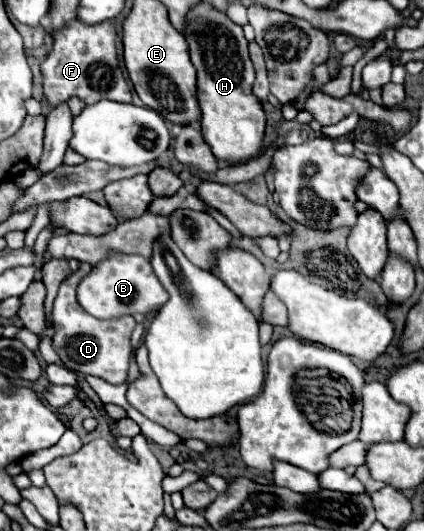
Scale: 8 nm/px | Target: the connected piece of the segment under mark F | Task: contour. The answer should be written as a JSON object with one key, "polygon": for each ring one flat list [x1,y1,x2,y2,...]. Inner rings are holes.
{"polygon":[[78,19,68,23,54,37,52,53,42,63,44,97,48,99,48,103,54,107,58,103,68,101,74,95,78,95,86,103,96,103,100,99,112,99,120,103,132,101,114,45,116,45,114,19,102,21,98,25,80,23]]}

